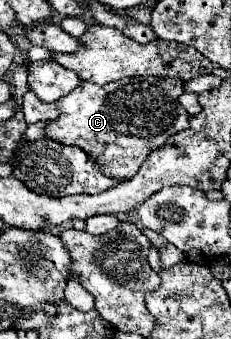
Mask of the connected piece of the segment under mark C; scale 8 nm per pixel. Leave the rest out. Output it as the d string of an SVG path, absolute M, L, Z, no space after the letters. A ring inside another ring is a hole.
M168 76L122 78L106 86L82 82L56 102L60 116L46 124L44 134L54 142L82 148L88 158L94 160L98 172L118 182L126 182L138 172L152 150L186 128L188 114L178 102L182 92L182 80Z

